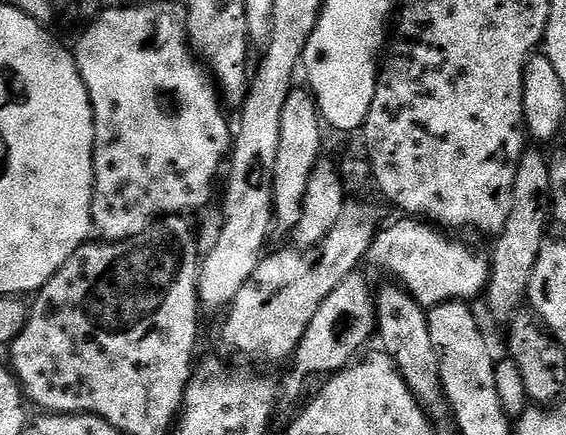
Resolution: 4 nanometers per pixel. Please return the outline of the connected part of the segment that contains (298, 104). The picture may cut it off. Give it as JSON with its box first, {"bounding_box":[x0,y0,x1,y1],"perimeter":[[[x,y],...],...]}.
{"bounding_box":[272,89,322,229],"perimeter":[[[293,89],[282,105],[282,131],[278,141],[278,159],[274,161],[274,181],[272,182],[272,209],[274,223],[278,228],[291,229],[296,226],[302,213],[302,201],[306,197],[306,185],[310,173],[322,157],[320,151],[320,127],[322,120],[316,108],[316,99],[311,90]]]}

